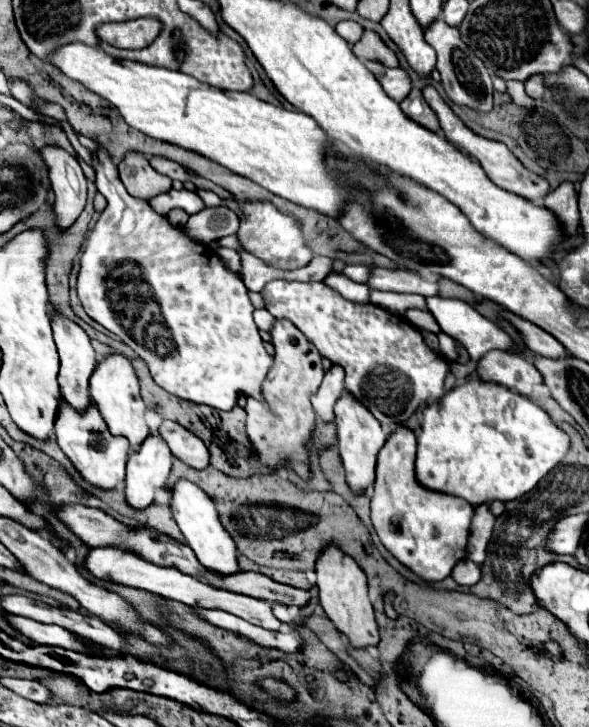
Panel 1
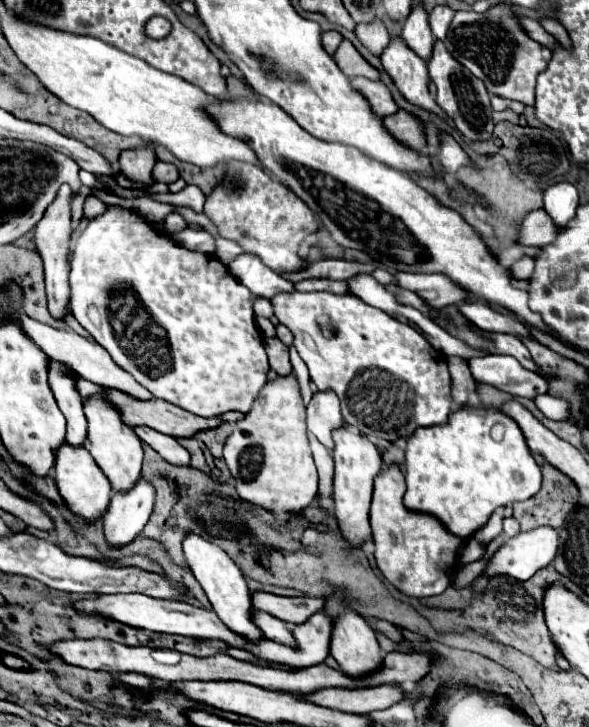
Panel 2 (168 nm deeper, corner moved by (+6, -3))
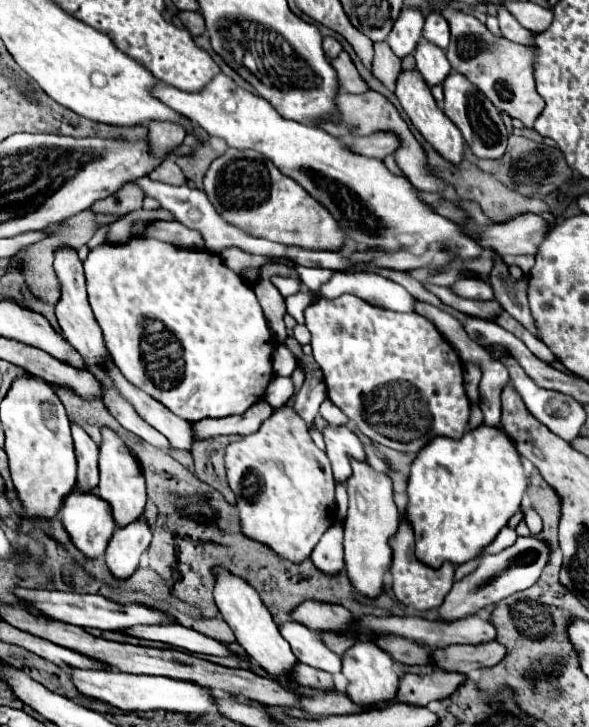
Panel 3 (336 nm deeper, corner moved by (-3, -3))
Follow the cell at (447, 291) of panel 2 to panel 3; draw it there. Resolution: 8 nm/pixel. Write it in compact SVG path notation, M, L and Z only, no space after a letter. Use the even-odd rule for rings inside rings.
M459 278L453 286L453 292L457 292L461 298L471 298L471 300L491 300L493 292L491 286L483 280L475 280L475 278Z

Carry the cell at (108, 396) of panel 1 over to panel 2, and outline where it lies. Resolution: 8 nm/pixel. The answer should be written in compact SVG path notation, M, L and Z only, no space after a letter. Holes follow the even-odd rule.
M90 398L90 402L84 404L84 414L88 418L88 452L98 464L98 468L104 472L104 476L110 480L110 486L114 492L128 492L136 486L140 480L140 468L142 468L142 444L140 438L134 434L134 430L122 420L118 420L118 412L112 406L106 406L102 398Z

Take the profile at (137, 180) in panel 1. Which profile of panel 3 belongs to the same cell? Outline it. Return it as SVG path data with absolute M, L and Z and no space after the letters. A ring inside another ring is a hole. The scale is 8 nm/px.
M151 122L147 144L151 146L151 154L155 154L155 158L165 158L171 150L175 150L175 146L183 144L185 136L187 132L177 124Z

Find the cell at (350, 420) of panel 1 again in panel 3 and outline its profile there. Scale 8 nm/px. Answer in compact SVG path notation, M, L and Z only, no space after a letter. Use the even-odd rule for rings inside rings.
M351 458L353 474L347 478L349 510L343 522L345 526L345 570L357 592L375 598L385 580L385 570L391 564L389 538L399 524L399 510L393 502L393 484L385 472L375 472L369 462Z

